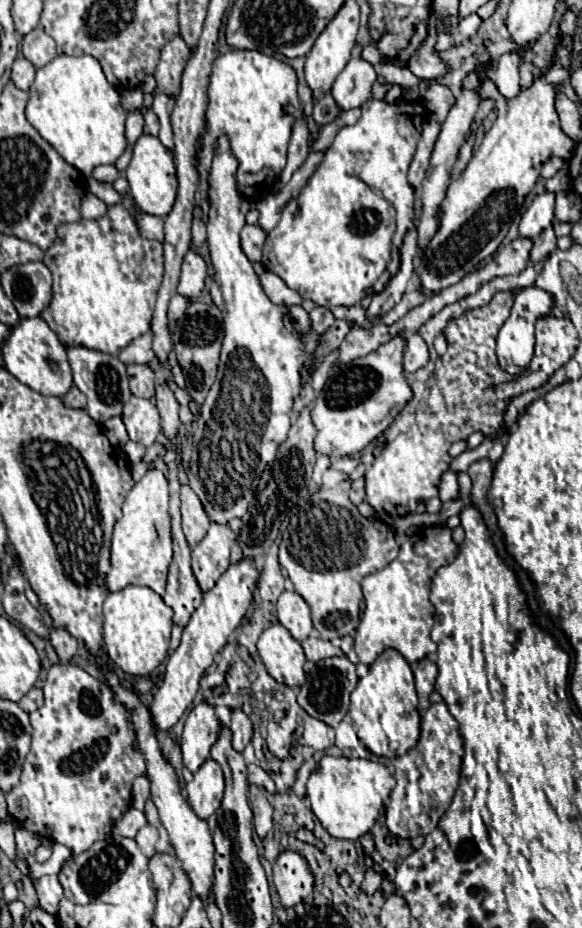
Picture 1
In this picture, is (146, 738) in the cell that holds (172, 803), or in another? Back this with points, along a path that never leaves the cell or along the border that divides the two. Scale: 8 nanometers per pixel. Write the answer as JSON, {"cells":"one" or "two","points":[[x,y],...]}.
{"cells":"one","points":[[157,771]]}

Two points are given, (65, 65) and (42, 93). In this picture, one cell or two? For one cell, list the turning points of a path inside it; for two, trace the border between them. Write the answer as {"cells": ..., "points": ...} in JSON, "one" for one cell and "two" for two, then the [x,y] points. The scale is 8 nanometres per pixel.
{"cells":"one","points":[[48,77]]}

